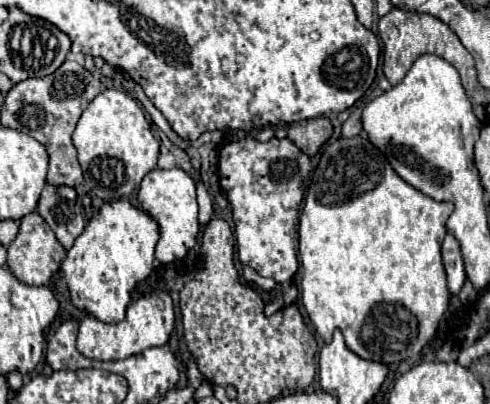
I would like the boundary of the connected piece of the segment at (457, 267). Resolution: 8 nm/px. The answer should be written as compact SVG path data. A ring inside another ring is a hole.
M447 233L447 237L445 237L445 241L441 245L441 253L443 253L445 273L447 273L447 287L453 295L457 295L467 277L465 277L465 267L463 267L459 241L451 233Z

